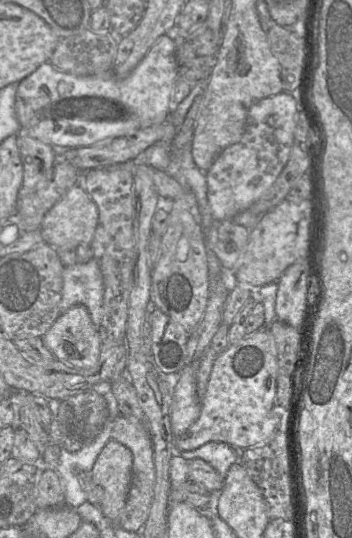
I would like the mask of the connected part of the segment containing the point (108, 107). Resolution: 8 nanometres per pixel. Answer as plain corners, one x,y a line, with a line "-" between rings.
166,34
124,79
115,78
111,72
77,77
46,62
18,83
16,116
25,133
56,149
91,146
166,121
172,111
171,94
177,78
175,43

